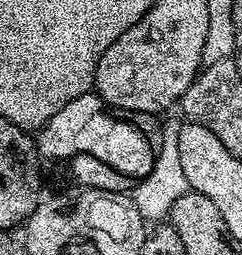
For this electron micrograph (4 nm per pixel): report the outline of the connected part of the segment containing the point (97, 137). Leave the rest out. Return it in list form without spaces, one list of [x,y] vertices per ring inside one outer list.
[[[91,91],[72,99],[65,107],[60,107],[48,123],[37,130],[36,144],[39,158],[50,161],[69,162],[78,153],[95,156],[108,166],[124,175],[141,179],[149,175],[154,166],[156,152],[149,146],[148,139],[132,122],[122,120],[108,108],[97,92]]]

